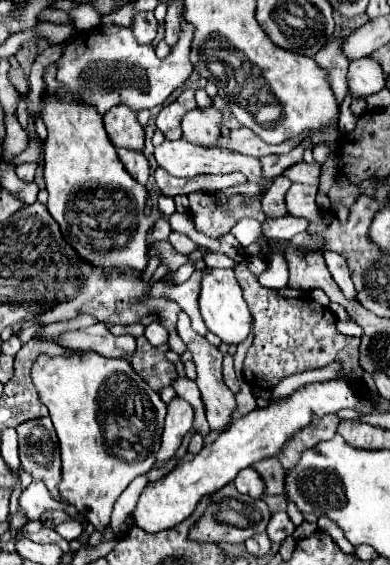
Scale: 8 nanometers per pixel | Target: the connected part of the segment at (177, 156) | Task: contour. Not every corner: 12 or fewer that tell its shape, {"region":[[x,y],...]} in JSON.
{"region":[[164,140],[154,158],[172,176],[246,174],[262,192],[258,158]]}

